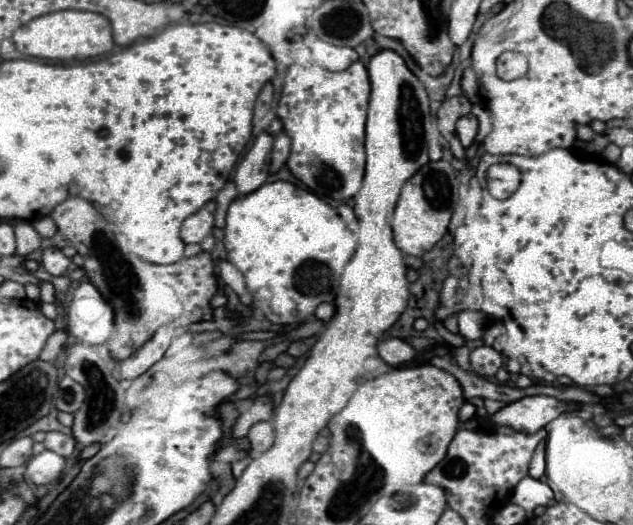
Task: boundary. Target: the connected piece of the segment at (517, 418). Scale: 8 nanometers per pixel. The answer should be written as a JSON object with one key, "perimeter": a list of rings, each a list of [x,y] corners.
{"perimeter":[[[545,395],[523,397],[491,413],[489,421],[493,425],[507,425],[521,433],[537,433],[551,419],[565,413],[567,409],[569,409],[569,403],[563,403],[555,397],[545,397]]]}

